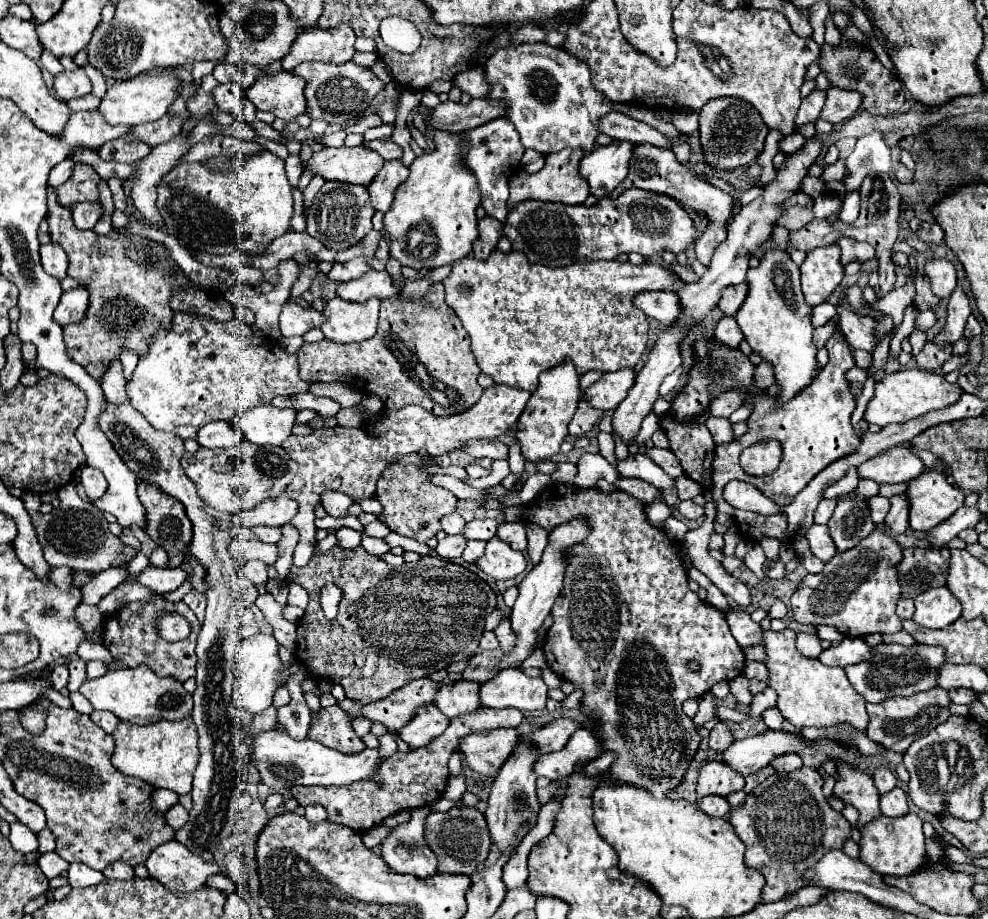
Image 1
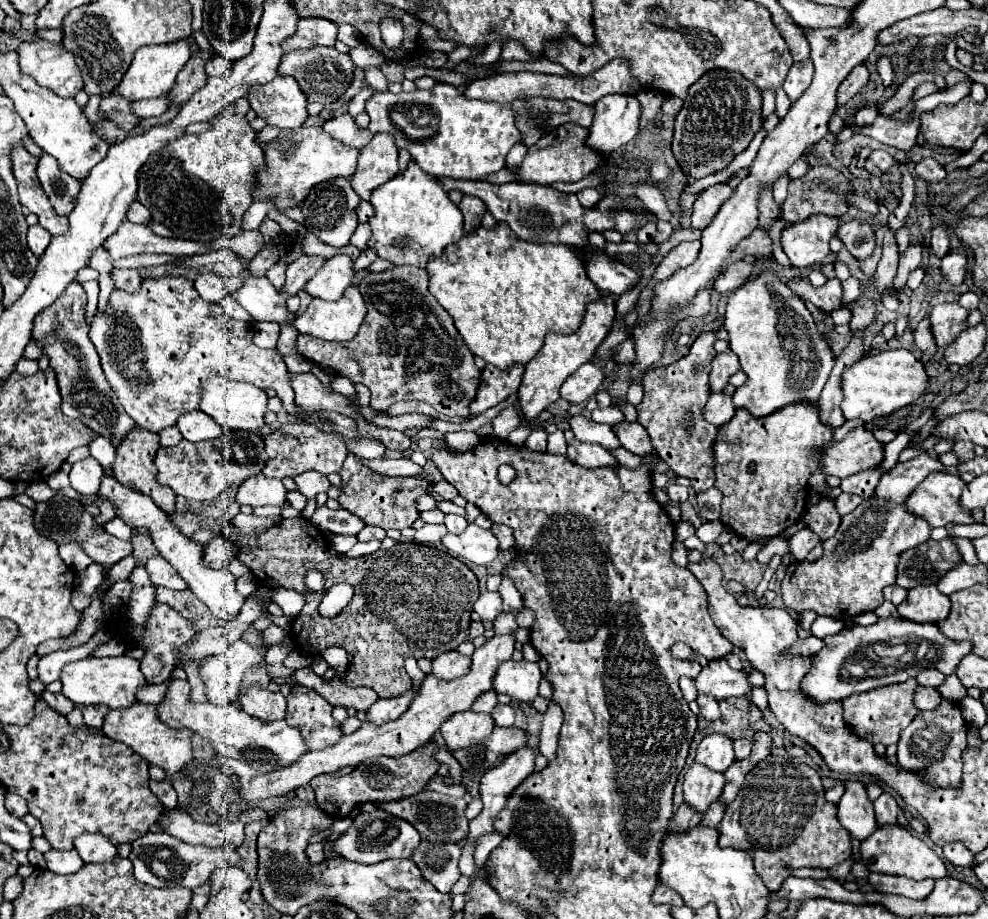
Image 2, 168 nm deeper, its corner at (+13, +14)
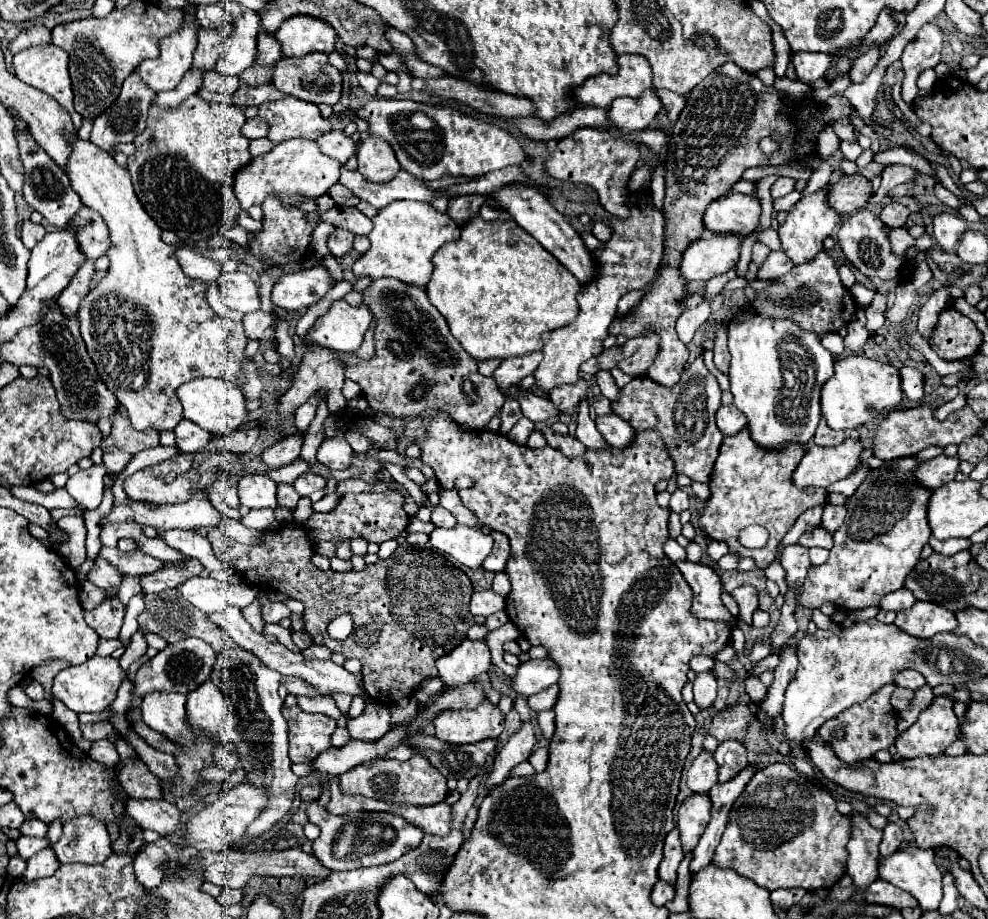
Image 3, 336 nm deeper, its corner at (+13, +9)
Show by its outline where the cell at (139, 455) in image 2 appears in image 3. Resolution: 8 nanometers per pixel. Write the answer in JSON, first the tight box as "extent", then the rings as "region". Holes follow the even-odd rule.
{"extent":[100,405,158,473],"region":[[[118,405],[112,417],[112,431],[100,445],[102,463],[106,463],[108,473],[118,473],[128,465],[128,461],[138,451],[150,449],[156,445],[158,445],[158,431],[156,429],[136,431],[124,413],[124,407]]]}

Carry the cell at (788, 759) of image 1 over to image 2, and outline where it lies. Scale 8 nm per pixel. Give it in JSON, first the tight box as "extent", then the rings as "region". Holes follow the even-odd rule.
{"extent":[734,738,754,760],"region":[[[752,738],[734,740],[734,752],[736,752],[736,758],[738,758],[738,760],[748,758],[750,752],[752,752],[752,746],[754,746],[754,740],[752,740]]]}

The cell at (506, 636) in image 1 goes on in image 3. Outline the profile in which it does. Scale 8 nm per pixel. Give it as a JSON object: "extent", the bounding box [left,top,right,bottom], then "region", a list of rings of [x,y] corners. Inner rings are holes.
{"extent":[470,591,506,615],"region":[[[474,591],[470,599],[470,613],[472,615],[492,615],[496,611],[502,611],[506,607],[504,597],[496,595],[494,591]]]}

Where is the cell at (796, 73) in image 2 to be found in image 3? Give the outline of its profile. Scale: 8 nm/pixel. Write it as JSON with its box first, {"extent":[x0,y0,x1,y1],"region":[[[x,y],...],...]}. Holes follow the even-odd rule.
{"extent":[792,53,830,85],"region":[[[794,53],[792,63],[796,67],[798,79],[806,85],[812,85],[828,71],[830,57],[826,53]]]}

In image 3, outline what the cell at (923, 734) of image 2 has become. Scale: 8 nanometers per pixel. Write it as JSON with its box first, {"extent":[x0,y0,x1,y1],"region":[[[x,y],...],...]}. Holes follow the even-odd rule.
{"extent":[896,695,960,759],"region":[[[940,695],[920,713],[918,721],[896,739],[896,749],[904,759],[940,755],[960,737],[958,725],[958,717],[952,711],[952,699]]]}

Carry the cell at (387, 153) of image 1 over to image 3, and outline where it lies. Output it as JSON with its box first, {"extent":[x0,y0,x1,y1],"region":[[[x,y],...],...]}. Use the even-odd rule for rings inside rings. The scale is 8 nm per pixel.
{"extent":[316,129,358,163],"region":[[[336,129],[322,135],[316,143],[320,153],[324,153],[326,157],[334,157],[340,163],[346,163],[358,149],[358,145],[350,137],[346,137],[342,131],[336,131]]]}

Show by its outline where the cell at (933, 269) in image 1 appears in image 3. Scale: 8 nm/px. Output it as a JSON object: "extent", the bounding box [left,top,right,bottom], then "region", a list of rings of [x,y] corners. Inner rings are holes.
{"extent":[934,213,966,251],"region":[[[938,213],[934,217],[934,237],[944,251],[952,251],[958,245],[958,239],[966,231],[966,221],[952,213]]]}

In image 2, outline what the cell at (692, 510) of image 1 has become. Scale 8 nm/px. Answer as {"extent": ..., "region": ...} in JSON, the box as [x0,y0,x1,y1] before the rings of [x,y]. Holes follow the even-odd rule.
{"extent":[666,484,688,504],"region":[[[670,484],[670,486],[666,488],[666,492],[668,492],[670,500],[672,500],[672,502],[676,502],[676,504],[680,504],[680,502],[686,502],[686,500],[688,500],[688,488],[686,488],[686,486]]]}

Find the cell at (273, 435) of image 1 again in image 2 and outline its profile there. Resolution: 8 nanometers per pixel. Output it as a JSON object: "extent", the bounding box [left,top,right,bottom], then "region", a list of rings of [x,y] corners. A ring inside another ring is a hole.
{"extent":[200,376,268,430],"region":[[[220,376],[206,382],[200,400],[200,410],[212,416],[224,430],[260,430],[266,424],[264,422],[266,408],[268,408],[268,396],[262,388],[256,388],[254,384],[248,382],[234,382]]]}

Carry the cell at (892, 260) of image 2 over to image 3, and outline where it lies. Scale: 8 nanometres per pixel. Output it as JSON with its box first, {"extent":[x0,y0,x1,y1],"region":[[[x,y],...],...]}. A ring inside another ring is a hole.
{"extent":[866,293,886,333],"region":[[[876,293],[872,305],[866,309],[866,329],[868,333],[876,333],[884,325],[884,311],[886,311],[886,295]]]}

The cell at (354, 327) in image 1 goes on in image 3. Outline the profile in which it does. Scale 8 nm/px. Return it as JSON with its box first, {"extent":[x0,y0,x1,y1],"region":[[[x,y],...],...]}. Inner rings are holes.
{"extent":[308,299,372,353],"region":[[[344,299],[334,301],[326,315],[318,317],[308,337],[322,347],[330,347],[344,353],[354,353],[372,321],[368,307],[352,307]]]}

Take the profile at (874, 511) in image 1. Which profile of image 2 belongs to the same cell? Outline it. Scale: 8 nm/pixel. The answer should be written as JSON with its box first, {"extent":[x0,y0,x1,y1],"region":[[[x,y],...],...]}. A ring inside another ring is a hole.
{"extent":[836,492,862,516],"region":[[[842,492],[842,494],[836,498],[836,508],[838,508],[840,516],[846,516],[846,514],[852,512],[860,502],[862,502],[860,496],[854,496],[854,494],[846,494],[846,492]]]}

